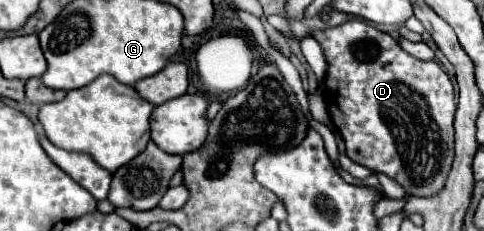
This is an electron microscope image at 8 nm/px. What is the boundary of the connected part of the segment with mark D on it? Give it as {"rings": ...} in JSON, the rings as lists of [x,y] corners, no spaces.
{"rings":[[[348,20],[326,30],[310,30],[310,36],[322,46],[328,64],[324,100],[336,130],[344,144],[348,144],[348,158],[372,172],[384,172],[394,178],[410,196],[432,196],[438,192],[444,186],[454,158],[452,122],[456,102],[448,74],[434,60],[424,62],[406,54],[390,34],[362,20]]]}

